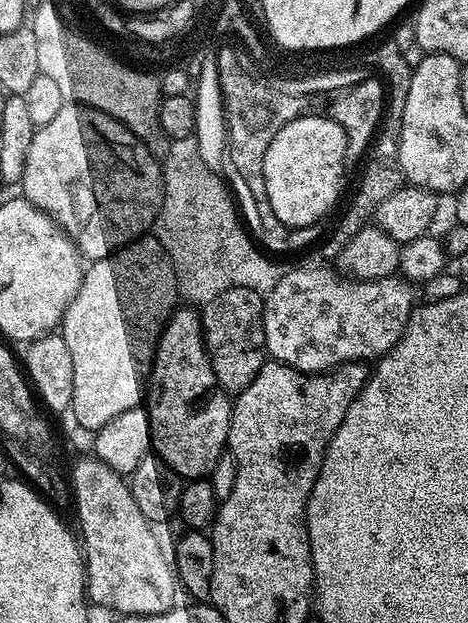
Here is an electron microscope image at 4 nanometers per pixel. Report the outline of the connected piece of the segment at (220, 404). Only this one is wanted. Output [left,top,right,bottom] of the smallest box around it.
[145,305,233,481]

